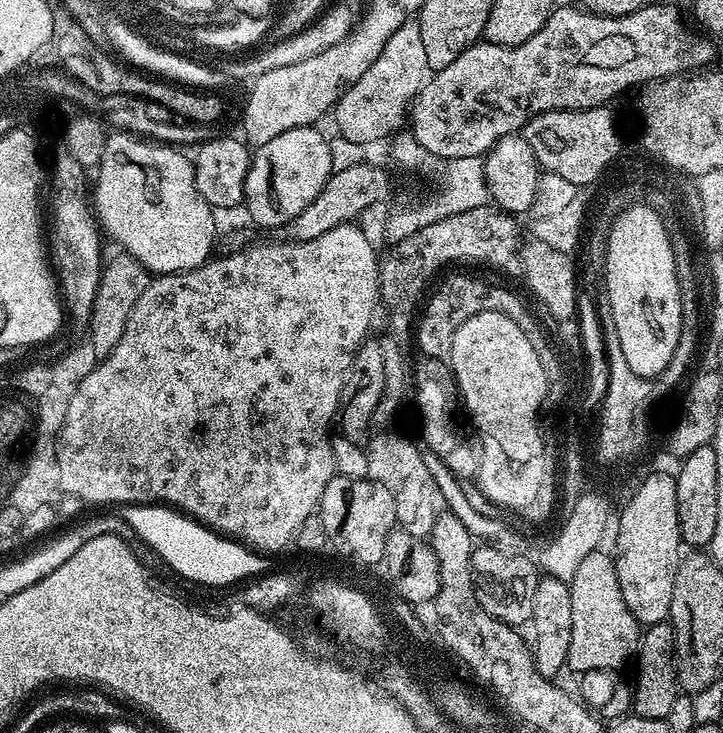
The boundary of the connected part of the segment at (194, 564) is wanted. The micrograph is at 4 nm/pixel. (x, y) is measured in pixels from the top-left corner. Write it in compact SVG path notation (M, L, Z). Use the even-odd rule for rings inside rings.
M130 504L123 505L120 510L120 517L131 527L133 535L140 538L144 543L148 544L176 573L182 577L196 582L198 586L204 583L214 583L216 578L220 578L222 585L234 584L246 578L253 579L263 573L262 564L265 560L263 555L254 552L252 549L245 547L239 541L233 540L231 537L222 536L220 533L214 532L207 525L203 525L200 521L196 521L167 505L151 505L151 504Z

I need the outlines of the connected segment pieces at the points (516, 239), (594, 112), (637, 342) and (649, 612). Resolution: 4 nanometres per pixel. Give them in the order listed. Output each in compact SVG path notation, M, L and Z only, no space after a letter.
M484 204L476 209L466 210L464 213L454 214L452 217L442 218L424 229L418 230L412 236L391 245L388 253L383 253L380 260L380 298L379 303L388 311L387 323L392 324L391 331L401 334L413 327L414 313L425 295L424 287L431 285L437 279L436 272L445 271L444 264L456 264L452 266L468 266L464 264L477 264L480 268L497 268L500 272L509 272L510 275L519 277L520 250L522 247L522 228L516 225L517 217L511 212L505 212L503 208Z
M611 107L598 108L557 108L554 112L543 112L528 121L522 129L526 142L534 150L536 163L545 173L566 178L566 182L576 183L596 176L600 169L617 163L616 155L620 152L620 136L616 133L616 120L612 117Z
M627 212L611 238L608 288L610 302L606 308L612 311L610 328L619 333L622 351L634 374L653 381L675 357L685 299L674 299L676 287L668 265L664 228L658 227L652 212Z
M659 470L653 471L622 510L624 513L621 511L618 516L620 533L616 536L614 551L622 598L640 625L663 624L668 620L674 578L682 559L675 479L669 473L667 476Z

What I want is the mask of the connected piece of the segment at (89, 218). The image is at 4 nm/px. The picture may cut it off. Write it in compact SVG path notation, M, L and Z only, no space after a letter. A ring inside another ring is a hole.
M61 154L52 168L52 236L50 232L50 260L58 277L58 291L63 307L72 315L80 330L87 329L94 298L98 294L102 255L102 229L92 211L90 180L86 170L74 158Z

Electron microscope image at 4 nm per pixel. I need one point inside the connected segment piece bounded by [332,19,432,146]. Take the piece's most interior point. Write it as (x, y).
(375, 107)

